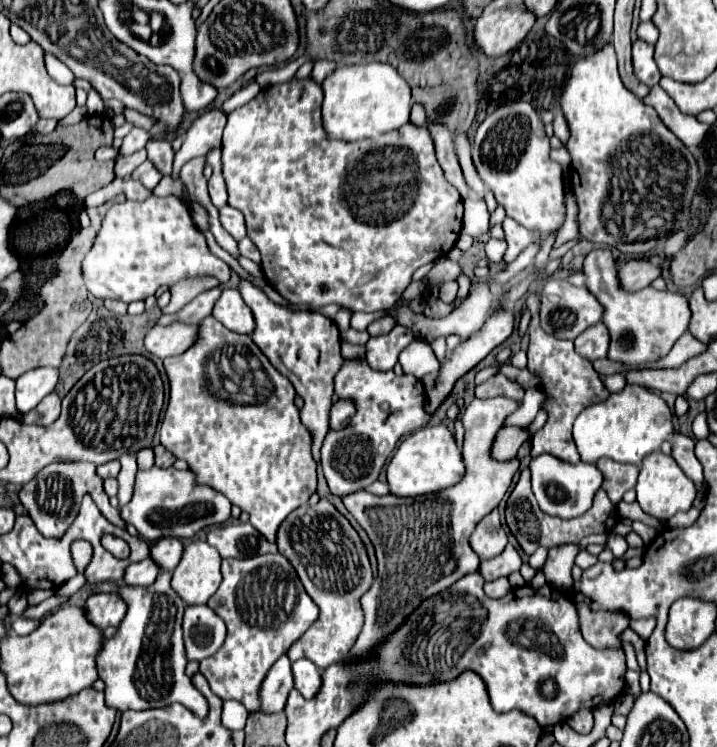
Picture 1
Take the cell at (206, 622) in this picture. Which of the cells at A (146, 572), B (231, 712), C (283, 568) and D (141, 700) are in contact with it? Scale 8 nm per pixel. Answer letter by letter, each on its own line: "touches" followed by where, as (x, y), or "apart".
A: apart
B: apart
C: touches (226, 631)
D: touches (182, 635)

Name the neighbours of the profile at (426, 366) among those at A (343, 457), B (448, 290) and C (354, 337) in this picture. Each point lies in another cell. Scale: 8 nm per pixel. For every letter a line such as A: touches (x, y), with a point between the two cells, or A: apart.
A: touches (413, 375)
B: apart
C: apart

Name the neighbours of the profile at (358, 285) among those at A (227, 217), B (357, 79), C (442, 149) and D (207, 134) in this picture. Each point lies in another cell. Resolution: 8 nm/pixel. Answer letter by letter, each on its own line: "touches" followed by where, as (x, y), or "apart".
A: touches (243, 216)
B: touches (348, 140)
C: touches (440, 166)
D: touches (223, 131)

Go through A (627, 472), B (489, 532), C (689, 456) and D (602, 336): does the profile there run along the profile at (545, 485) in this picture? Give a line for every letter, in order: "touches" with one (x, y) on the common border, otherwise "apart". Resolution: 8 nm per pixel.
A: touches (602, 473)
B: apart
C: touches (587, 462)
D: apart

